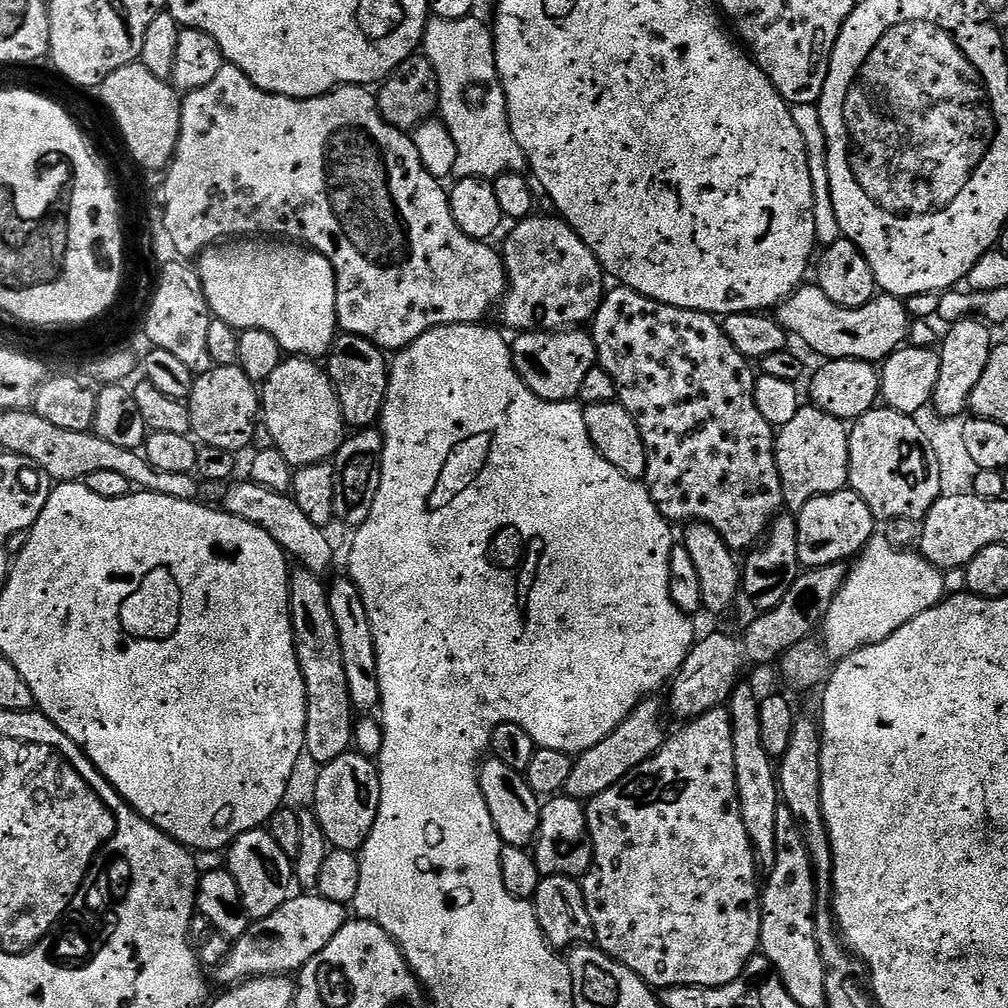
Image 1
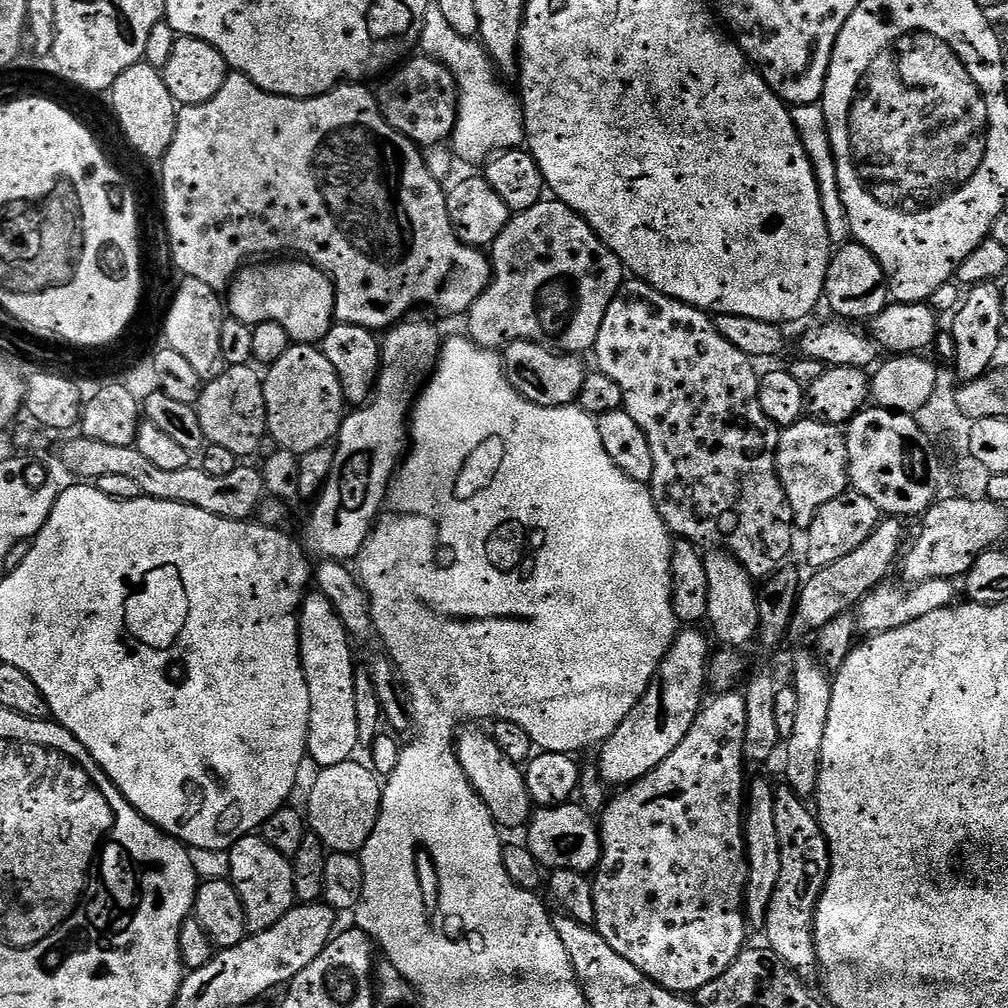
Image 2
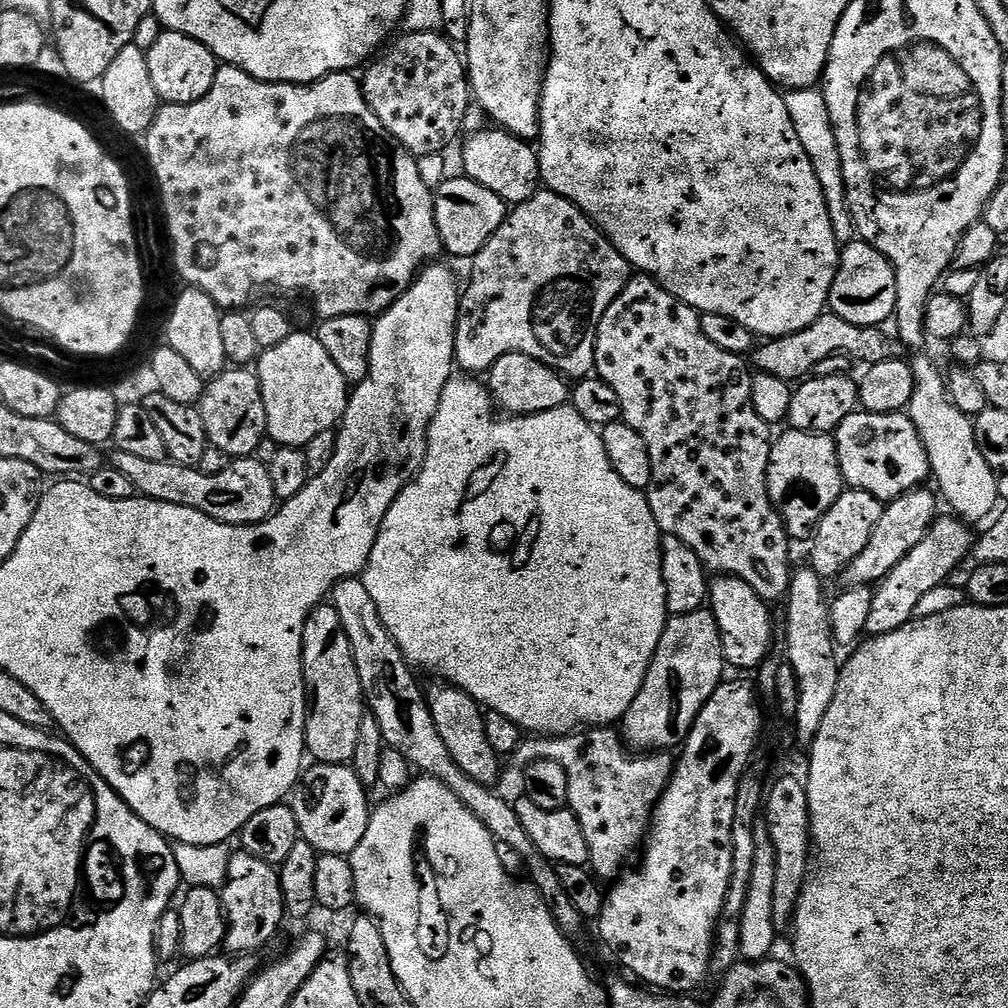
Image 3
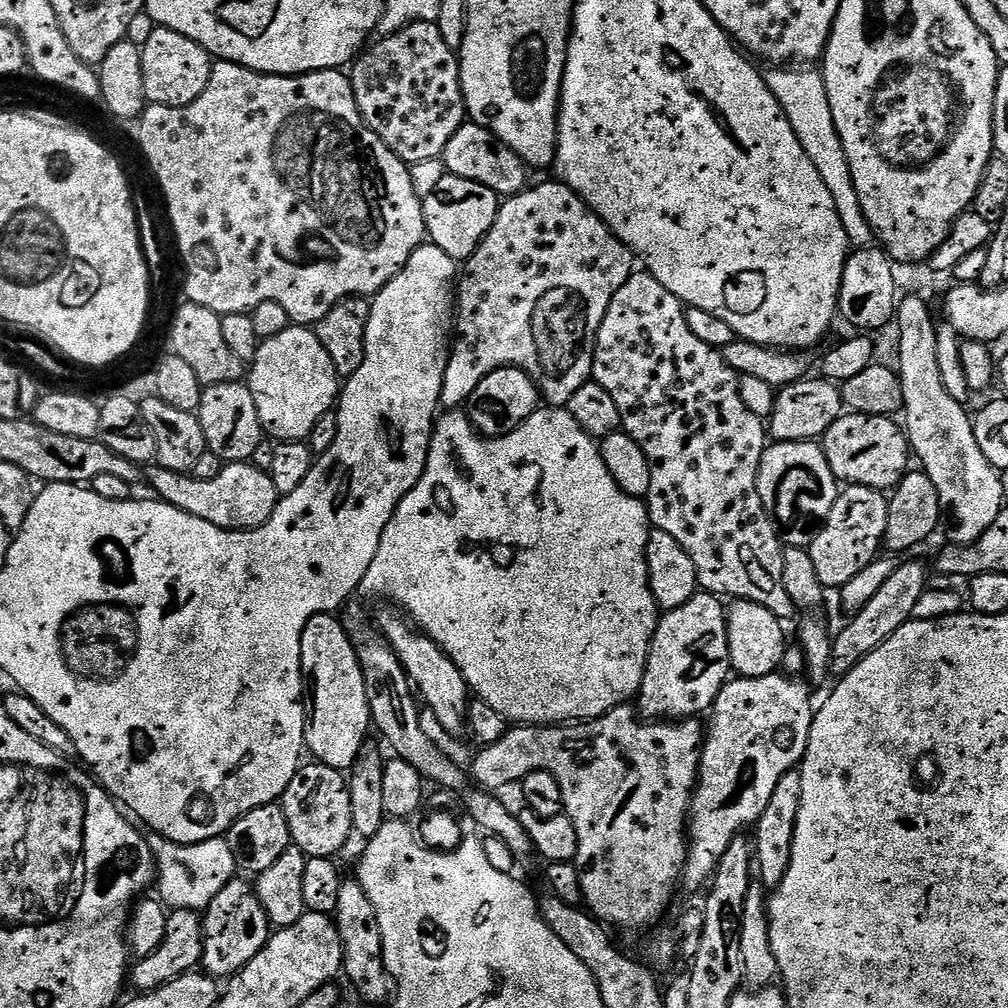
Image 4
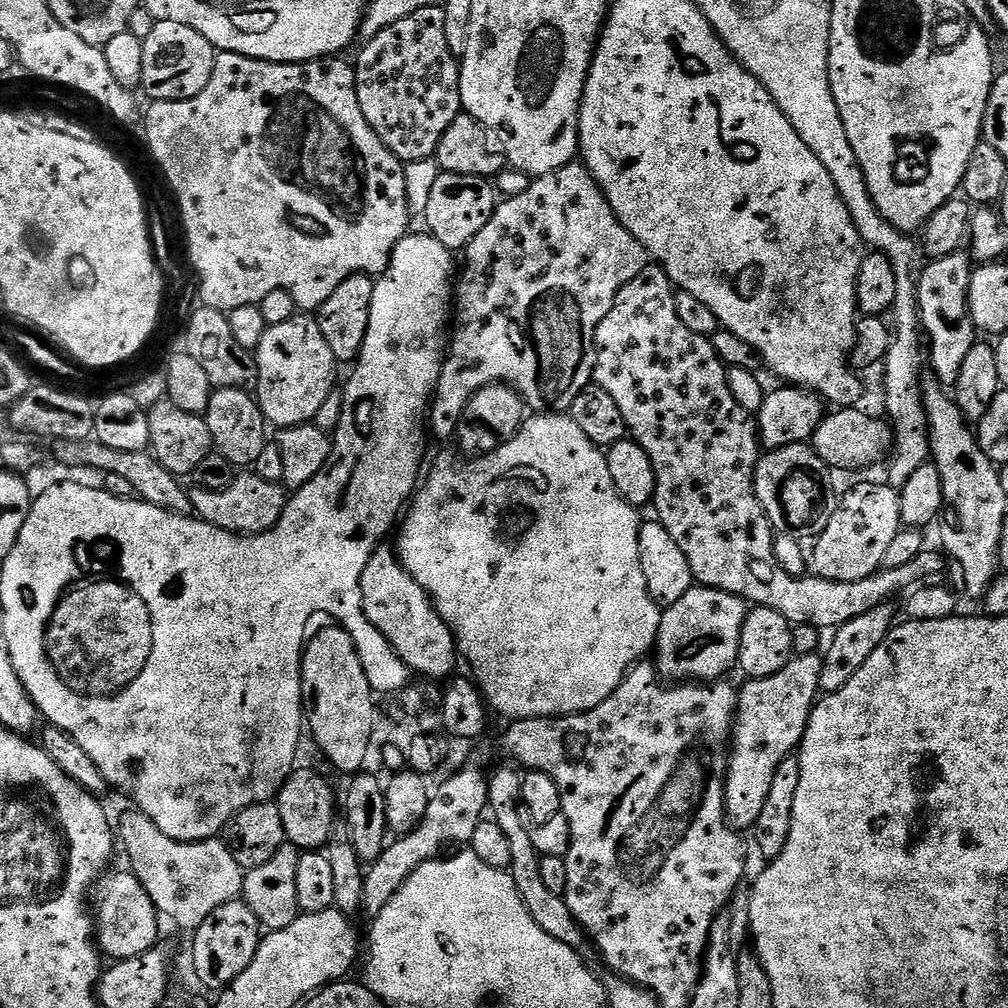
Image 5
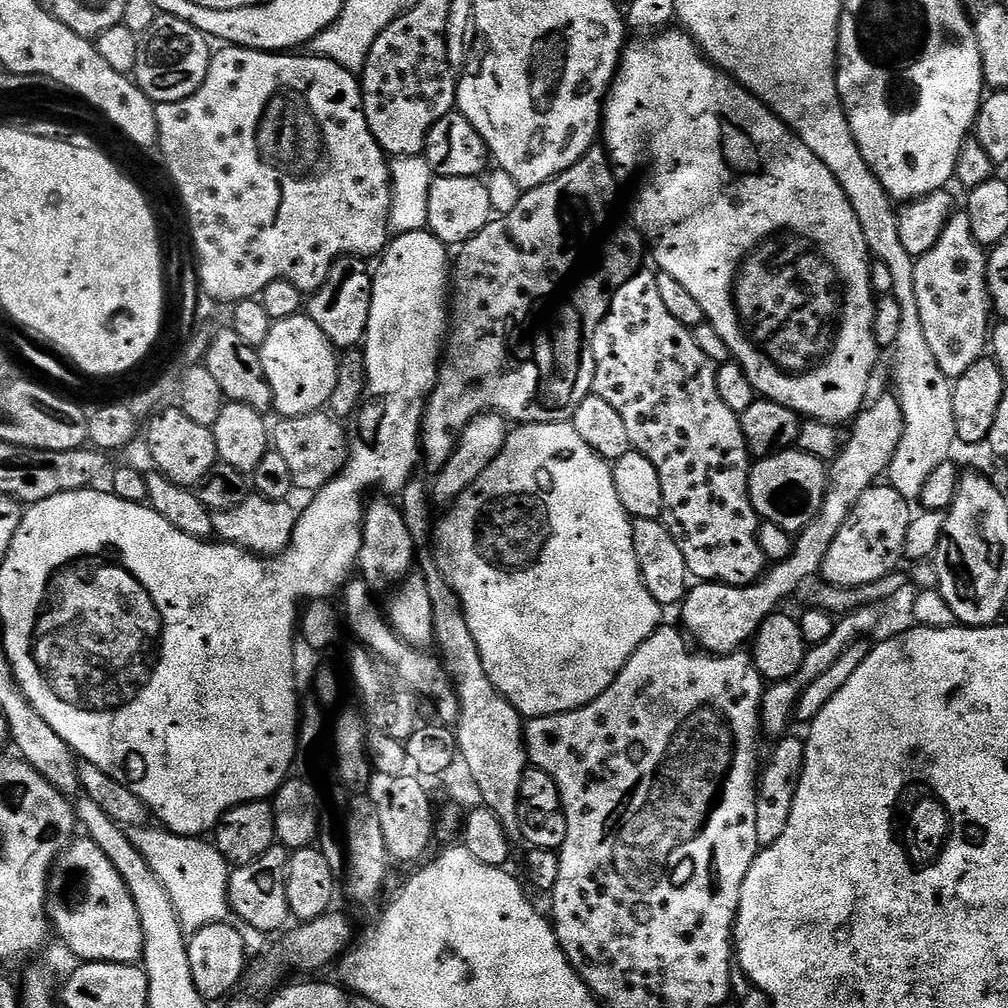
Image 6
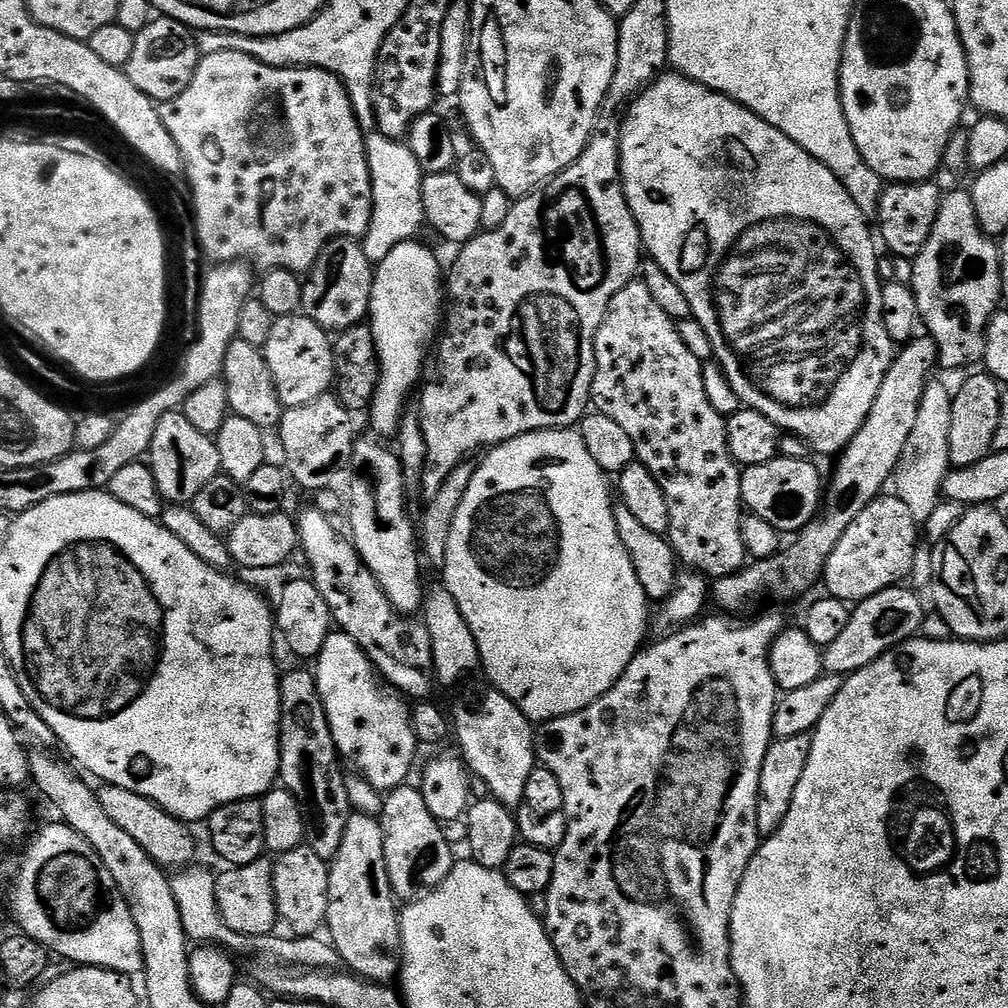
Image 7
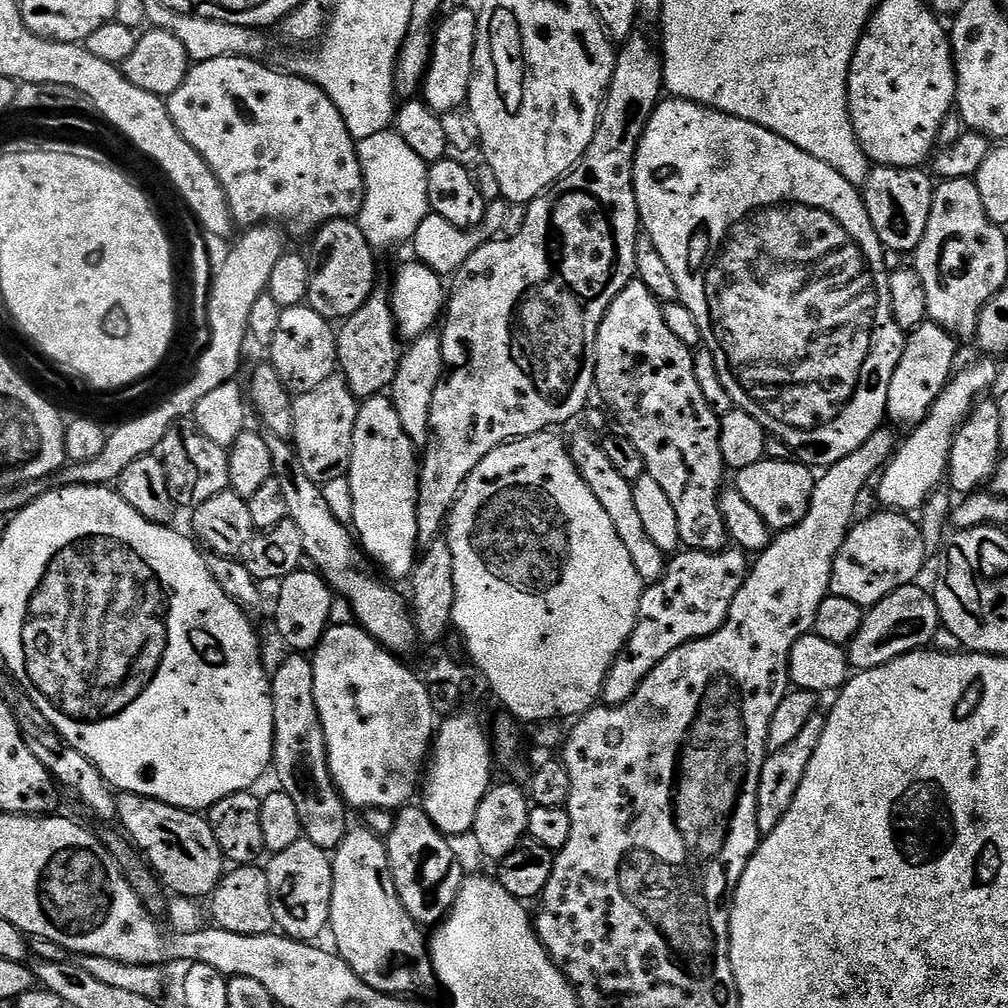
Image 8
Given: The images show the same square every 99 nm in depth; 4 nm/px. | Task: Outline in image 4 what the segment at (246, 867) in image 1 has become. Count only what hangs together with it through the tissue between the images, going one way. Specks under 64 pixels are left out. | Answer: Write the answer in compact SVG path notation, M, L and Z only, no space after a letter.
M235 878L214 899L203 913L204 921L204 959L202 968L213 978L231 978L241 972L266 946L270 935L268 915L251 883Z

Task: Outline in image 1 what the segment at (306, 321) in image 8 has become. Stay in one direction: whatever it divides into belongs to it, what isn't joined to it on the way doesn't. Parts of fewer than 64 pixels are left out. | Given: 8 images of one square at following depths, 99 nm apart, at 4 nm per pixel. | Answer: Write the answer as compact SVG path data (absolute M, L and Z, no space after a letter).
M289 355L280 361L278 370L274 370L274 374L270 374L270 378L262 385L263 431L264 428L268 431L268 436L272 439L269 440L271 447L277 448L282 458L292 464L293 469L331 461L346 439L346 425L342 418L338 394L327 371L316 364L319 363L315 359Z

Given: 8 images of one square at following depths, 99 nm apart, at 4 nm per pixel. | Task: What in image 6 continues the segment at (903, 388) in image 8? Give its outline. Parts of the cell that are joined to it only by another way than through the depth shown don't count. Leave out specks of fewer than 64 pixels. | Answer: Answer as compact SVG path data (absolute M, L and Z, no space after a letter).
M888 394L874 400L856 417L851 425L852 437L843 441L836 459L831 461L827 469L828 489L824 504L820 513L795 537L791 554L773 563L757 583L747 584L744 588L711 582L700 582L689 587L688 595L682 601L682 628L703 651L723 657L741 651L755 637L762 622L766 622L768 616L779 609L776 607L783 600L790 599L811 576L821 575L824 559L826 554L830 554L834 538L838 538L838 530L842 530L842 522L846 522L858 498L862 498L862 494L877 483L876 476L883 477L887 473L894 450L898 450L898 442L902 438L902 410L895 395Z

